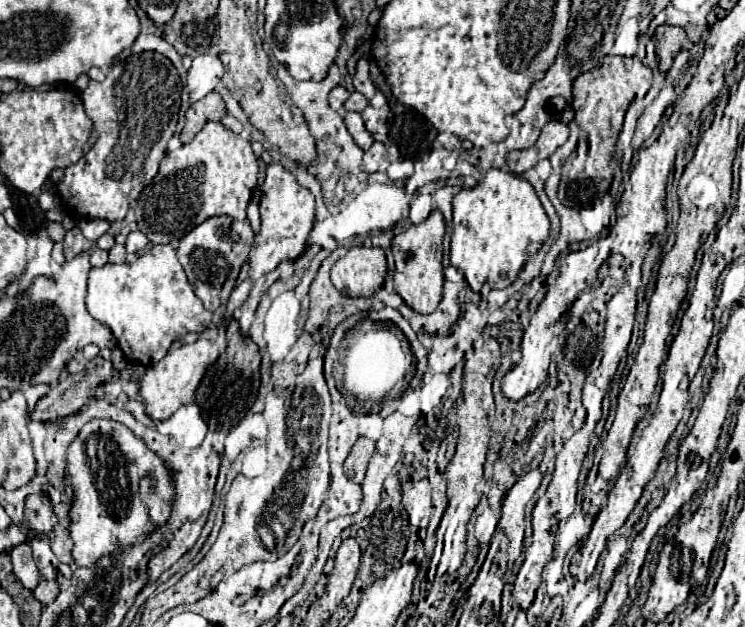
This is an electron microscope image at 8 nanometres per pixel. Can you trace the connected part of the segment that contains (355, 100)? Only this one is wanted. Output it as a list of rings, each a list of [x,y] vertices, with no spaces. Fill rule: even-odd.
[[[354,91],[354,93],[348,97],[348,101],[344,103],[344,109],[346,109],[346,111],[356,111],[356,113],[362,113],[366,105],[368,105],[368,99],[366,99],[362,93]]]

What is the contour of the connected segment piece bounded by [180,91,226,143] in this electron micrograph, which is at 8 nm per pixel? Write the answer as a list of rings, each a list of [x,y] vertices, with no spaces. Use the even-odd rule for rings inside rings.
[[[212,91],[208,93],[204,99],[196,101],[190,105],[190,109],[186,111],[186,125],[180,133],[182,143],[188,143],[208,121],[220,121],[226,115],[226,105],[220,97],[220,93]]]

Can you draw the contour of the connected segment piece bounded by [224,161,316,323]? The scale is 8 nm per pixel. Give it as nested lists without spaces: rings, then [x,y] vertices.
[[[270,161],[270,165],[266,167],[266,179],[264,179],[264,185],[262,185],[262,197],[260,197],[260,219],[262,219],[262,225],[260,225],[260,231],[256,235],[256,241],[252,245],[252,251],[250,251],[250,257],[248,257],[248,265],[250,265],[250,271],[248,271],[248,279],[242,281],[230,295],[228,299],[228,309],[226,309],[226,317],[224,317],[224,323],[228,317],[232,317],[234,309],[240,307],[246,299],[248,299],[248,293],[254,285],[256,279],[260,279],[262,275],[274,271],[282,261],[296,261],[298,257],[304,255],[306,247],[308,247],[308,235],[312,231],[312,225],[314,225],[314,197],[312,193],[308,193],[308,189],[304,189],[298,181],[296,181],[296,175],[290,173],[284,165],[280,165],[278,161]]]

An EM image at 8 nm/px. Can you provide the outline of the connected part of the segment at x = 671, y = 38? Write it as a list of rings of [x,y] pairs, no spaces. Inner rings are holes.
[[[660,25],[652,39],[656,43],[660,71],[666,73],[672,65],[672,59],[676,57],[676,53],[682,49],[682,43],[686,41],[686,31],[682,27],[674,27],[674,25]]]

